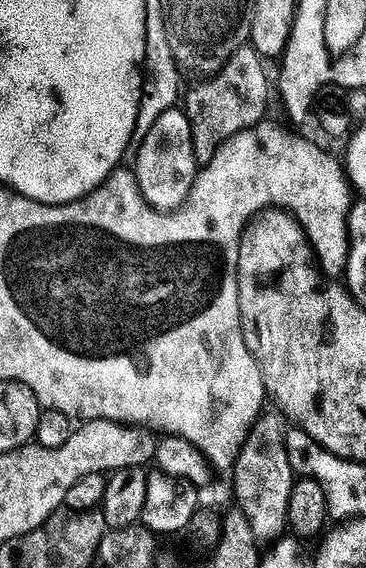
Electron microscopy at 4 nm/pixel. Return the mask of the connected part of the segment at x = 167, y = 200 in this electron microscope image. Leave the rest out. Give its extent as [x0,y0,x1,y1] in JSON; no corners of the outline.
[135,108,198,212]

